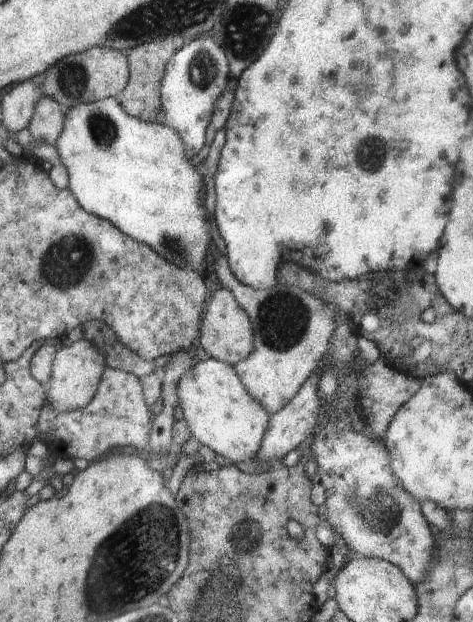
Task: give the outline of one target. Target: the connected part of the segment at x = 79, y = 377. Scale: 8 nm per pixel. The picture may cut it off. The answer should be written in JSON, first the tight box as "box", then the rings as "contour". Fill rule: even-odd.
{"box":[46,341,105,411],"contour":[[[75,341],[70,346],[61,345],[54,360],[52,379],[47,382],[46,399],[56,411],[74,411],[85,408],[97,395],[105,371],[105,357],[88,341]]]}

